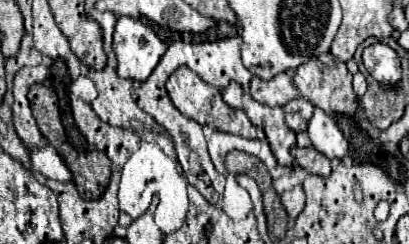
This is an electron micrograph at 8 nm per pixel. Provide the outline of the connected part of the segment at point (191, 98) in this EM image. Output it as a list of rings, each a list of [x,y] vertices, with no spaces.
[[[179,67],[177,71],[171,73],[171,77],[167,79],[165,83],[167,87],[167,93],[173,101],[173,105],[189,119],[195,119],[197,123],[201,125],[209,125],[211,129],[217,129],[217,131],[225,131],[225,133],[235,133],[235,135],[241,135],[241,137],[247,137],[247,139],[255,139],[257,137],[257,127],[249,121],[249,117],[245,115],[245,111],[241,109],[231,109],[225,101],[221,91],[209,83],[205,83],[199,75],[195,75],[189,67]]]

